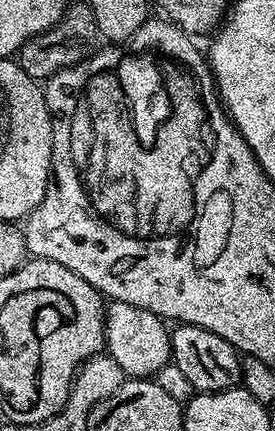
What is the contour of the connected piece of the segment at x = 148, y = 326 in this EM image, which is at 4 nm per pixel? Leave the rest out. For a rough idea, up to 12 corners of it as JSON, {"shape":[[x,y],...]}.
{"shape":[[125,302],[107,303],[104,340],[128,378],[169,365],[165,319]]}

